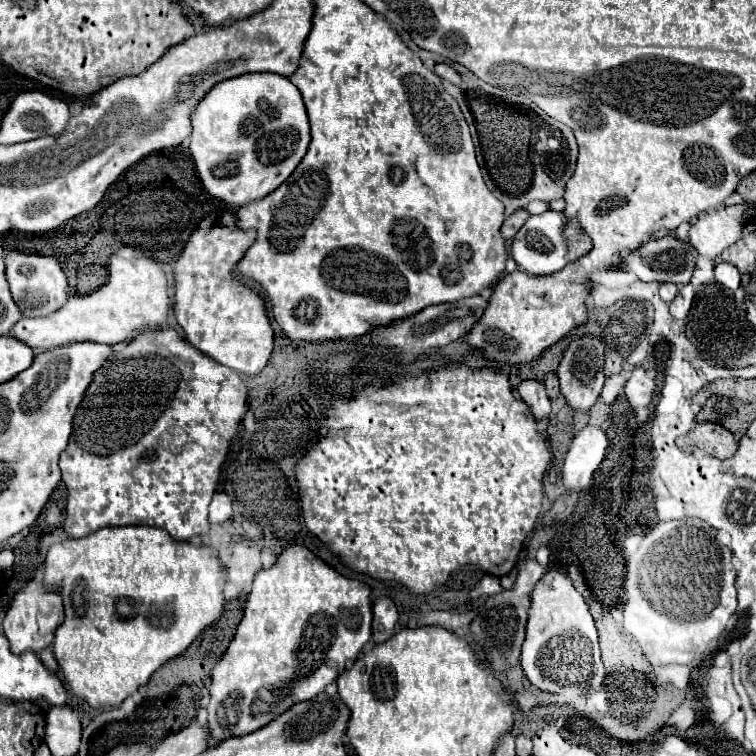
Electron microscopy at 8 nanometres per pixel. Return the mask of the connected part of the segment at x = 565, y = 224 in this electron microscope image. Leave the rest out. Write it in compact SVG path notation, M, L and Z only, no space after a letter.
M547 210L539 216L529 216L523 228L513 238L511 256L517 262L517 266L527 274L543 276L543 274L559 272L571 260L577 260L591 250L591 240L579 230L581 230L579 224L575 224L575 220L565 220L561 212Z

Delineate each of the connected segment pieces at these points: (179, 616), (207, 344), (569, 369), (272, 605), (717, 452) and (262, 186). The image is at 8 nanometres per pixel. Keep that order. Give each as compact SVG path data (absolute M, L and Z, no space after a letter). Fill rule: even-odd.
M115 526L115 528L101 528L93 532L87 538L69 538L65 542L53 544L45 556L45 578L43 584L51 584L53 590L63 598L63 612L65 620L63 624L55 630L55 640L53 640L53 656L61 668L61 674L71 690L73 696L83 698L91 708L113 708L121 706L125 698L129 698L139 686L147 684L149 676L167 660L183 654L187 646L207 628L209 624L217 622L221 612L223 612L223 576L221 576L221 566L217 558L203 546L193 546L189 542L175 542L171 536L167 536L165 530L159 528L149 528L149 526Z
M223 210L221 214L207 216L189 238L175 266L175 318L179 326L185 330L187 342L195 346L199 352L207 354L209 358L227 368L239 370L239 374L257 376L269 362L273 350L273 328L267 320L263 300L255 292L233 280L235 262L241 260L249 244L255 240L255 232L241 232L235 226L235 222L236 213Z
M591 336L577 338L569 344L569 348L563 354L563 360L557 368L557 378L561 382L561 394L565 396L567 404L573 410L591 410L591 406L597 402L601 388L603 388L603 364L605 364L605 344L601 340L595 340Z
M287 546L271 568L261 568L255 574L253 590L247 596L245 614L235 638L211 672L211 702L207 710L213 738L209 744L255 732L293 704L311 700L323 692L371 640L371 620L371 588L365 582L339 576L333 566L305 546Z
M699 422L689 434L677 438L677 446L683 452L703 452L715 458L729 458L737 450L735 436L719 424Z
M243 74L215 84L191 110L191 158L203 188L231 208L265 198L297 168L309 146L301 92L279 74Z

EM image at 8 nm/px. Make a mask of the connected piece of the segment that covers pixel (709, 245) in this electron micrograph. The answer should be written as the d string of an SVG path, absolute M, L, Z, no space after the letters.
M753 204L721 206L701 214L689 230L689 242L695 248L695 254L715 260L725 248L735 244L741 238L743 212L749 206Z

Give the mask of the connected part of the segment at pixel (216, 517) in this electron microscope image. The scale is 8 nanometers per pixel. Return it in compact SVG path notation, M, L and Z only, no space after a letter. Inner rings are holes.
M217 492L209 504L209 522L225 522L231 516L231 500L227 494Z

